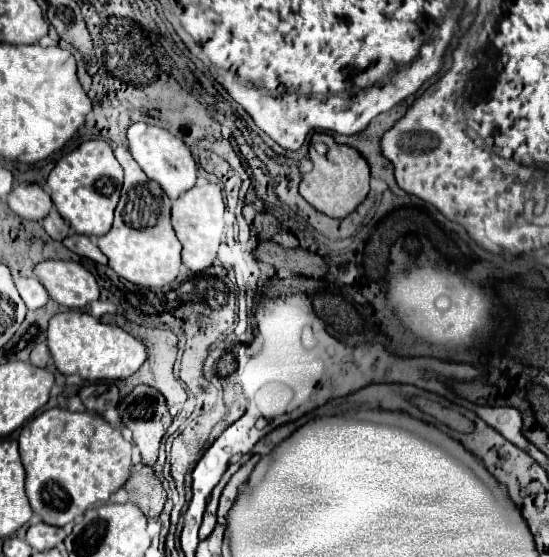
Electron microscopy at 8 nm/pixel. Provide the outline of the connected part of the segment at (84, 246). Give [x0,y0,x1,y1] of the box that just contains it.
[64,234,106,264]

